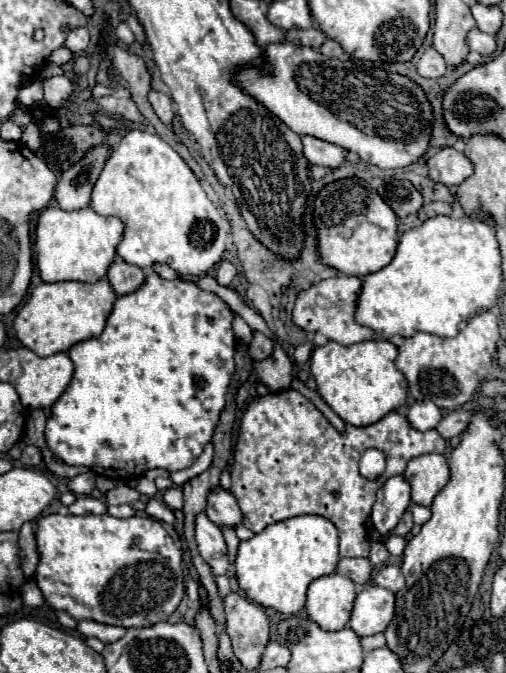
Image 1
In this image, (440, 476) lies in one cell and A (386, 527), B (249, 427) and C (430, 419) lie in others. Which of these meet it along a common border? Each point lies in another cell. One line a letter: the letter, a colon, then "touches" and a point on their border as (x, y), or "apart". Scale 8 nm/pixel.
A: touches (409, 487)
B: touches (421, 455)
C: apart

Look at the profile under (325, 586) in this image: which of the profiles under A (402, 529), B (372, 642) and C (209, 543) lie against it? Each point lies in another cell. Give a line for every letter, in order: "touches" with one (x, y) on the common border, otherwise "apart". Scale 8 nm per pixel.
A: apart
B: apart
C: apart

